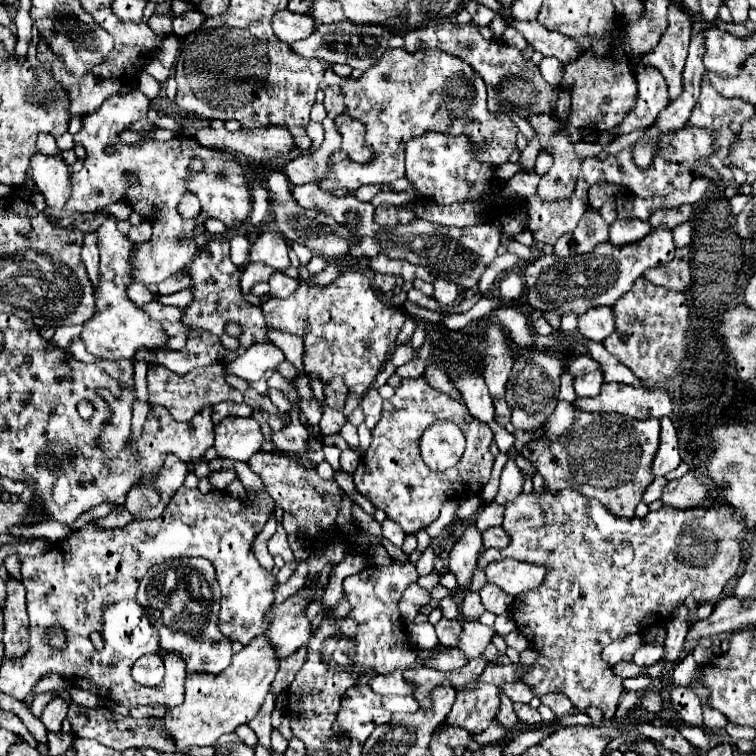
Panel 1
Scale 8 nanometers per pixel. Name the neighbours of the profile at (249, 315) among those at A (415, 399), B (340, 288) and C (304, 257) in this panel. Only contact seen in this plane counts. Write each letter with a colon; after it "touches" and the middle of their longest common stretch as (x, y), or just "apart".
A: apart
B: touches (264, 316)
C: apart

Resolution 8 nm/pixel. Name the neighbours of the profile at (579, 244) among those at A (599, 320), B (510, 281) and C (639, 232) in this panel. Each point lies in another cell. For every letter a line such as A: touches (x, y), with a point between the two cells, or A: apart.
A: apart
B: apart
C: touches (608, 233)

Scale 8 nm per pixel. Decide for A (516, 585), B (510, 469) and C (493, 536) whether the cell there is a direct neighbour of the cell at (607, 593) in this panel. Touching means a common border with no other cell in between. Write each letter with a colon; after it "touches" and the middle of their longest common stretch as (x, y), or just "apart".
A: touches (522, 561)
B: touches (512, 499)
C: touches (502, 547)

